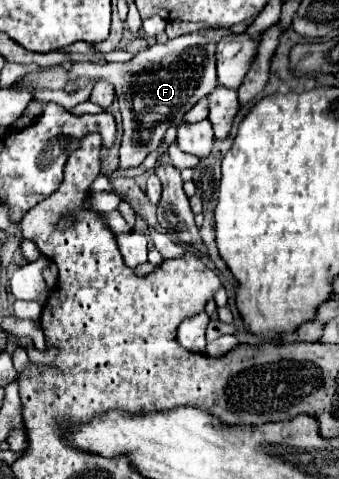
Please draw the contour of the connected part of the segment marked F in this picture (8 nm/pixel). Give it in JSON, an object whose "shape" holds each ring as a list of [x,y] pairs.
{"shape":[[[204,31],[186,33],[176,39],[168,39],[164,45],[156,43],[126,63],[74,63],[70,73],[58,65],[44,69],[38,75],[26,75],[20,87],[64,89],[68,81],[84,87],[88,81],[96,83],[98,79],[114,85],[120,103],[124,135],[118,149],[119,169],[137,167],[148,153],[158,149],[170,125],[180,123],[188,109],[218,87],[216,43],[206,39]]]}

